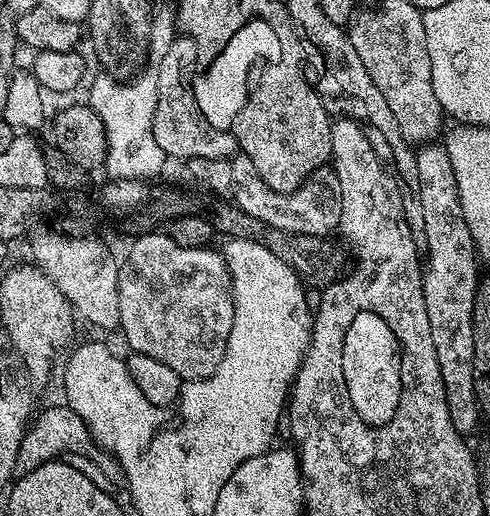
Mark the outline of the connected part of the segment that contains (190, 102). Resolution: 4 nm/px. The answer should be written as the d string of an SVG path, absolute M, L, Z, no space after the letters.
M173 44L171 50L167 50L167 54L159 62L156 68L159 102L155 102L153 119L155 142L159 142L159 150L163 150L166 157L178 156L178 161L181 162L195 158L228 160L238 155L237 139L230 132L211 126L203 110L199 110L191 83L197 59L199 59L197 48L189 48L189 44Z

